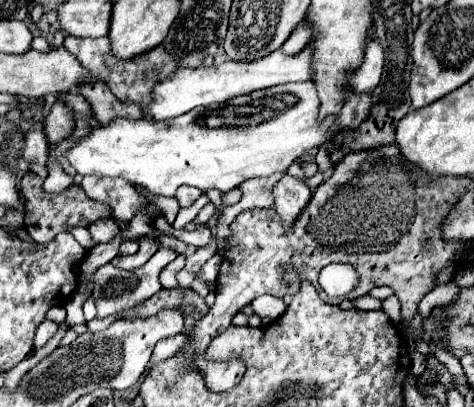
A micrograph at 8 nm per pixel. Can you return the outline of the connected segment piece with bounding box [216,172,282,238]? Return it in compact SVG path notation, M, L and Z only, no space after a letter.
M280 172L268 176L268 178L250 178L250 180L244 180L244 184L240 184L240 192L242 192L242 198L228 206L222 214L222 218L218 220L218 234L220 238L226 238L230 234L230 222L246 208L270 208L274 204L274 198L272 198L272 186L280 180Z

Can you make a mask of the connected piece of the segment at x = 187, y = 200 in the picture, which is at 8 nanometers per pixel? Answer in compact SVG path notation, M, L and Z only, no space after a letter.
M180 186L176 196L178 196L178 200L184 202L184 208L186 208L200 196L200 192L198 192L198 188L192 188L192 186Z

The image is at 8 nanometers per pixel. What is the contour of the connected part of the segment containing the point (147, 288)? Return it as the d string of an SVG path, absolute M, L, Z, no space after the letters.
M158 248L158 252L144 264L144 268L138 268L138 270L132 270L132 272L126 272L126 270L120 270L120 268L114 268L112 264L104 264L100 266L92 278L86 278L82 276L80 280L80 292L84 292L88 288L88 284L92 282L94 284L94 300L96 300L96 318L106 318L106 316L112 316L116 312L122 312L124 308L132 308L136 304L140 304L142 300L150 298L154 292L156 292L156 274L160 274L160 270L170 264L174 258L178 256L176 250L172 248Z

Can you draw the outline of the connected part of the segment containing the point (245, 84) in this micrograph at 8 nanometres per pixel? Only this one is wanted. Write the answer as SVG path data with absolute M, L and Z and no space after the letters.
M308 48L298 52L298 56L288 56L282 50L276 50L252 62L226 60L220 66L208 66L196 70L180 68L174 76L156 84L156 88L152 90L152 104L148 106L148 112L152 112L154 120L170 120L190 112L196 106L222 104L240 94L250 94L254 90L264 90L268 86L302 82L302 80L312 80L312 52L308 52Z

